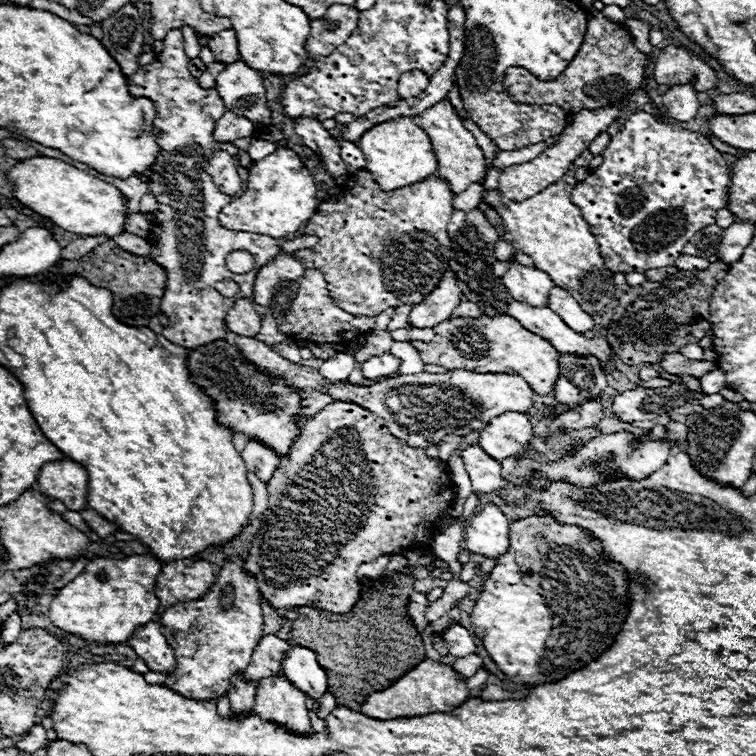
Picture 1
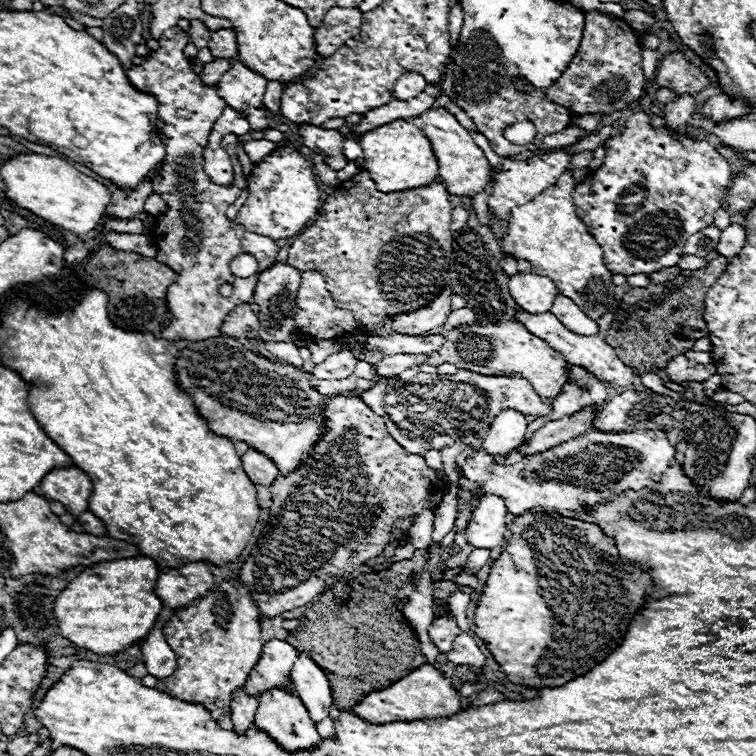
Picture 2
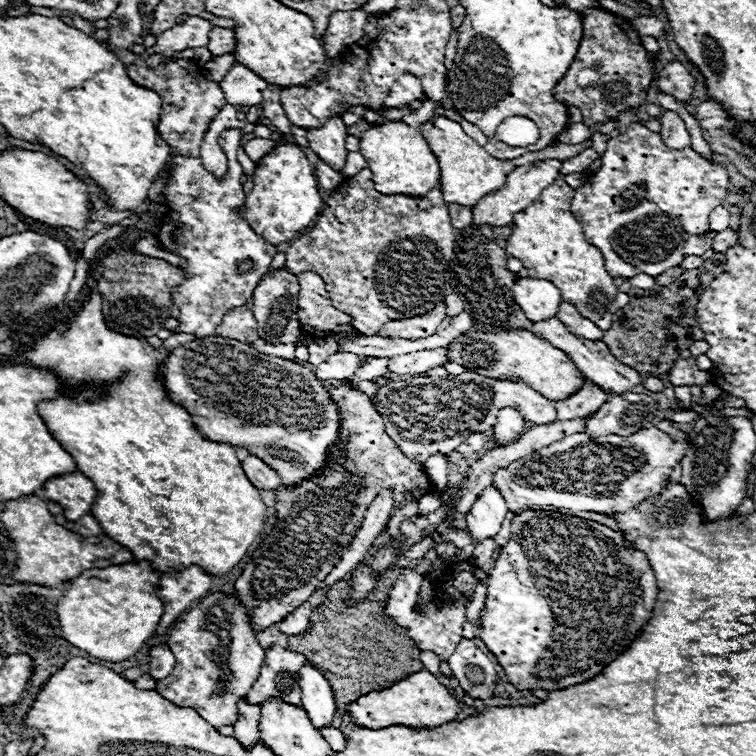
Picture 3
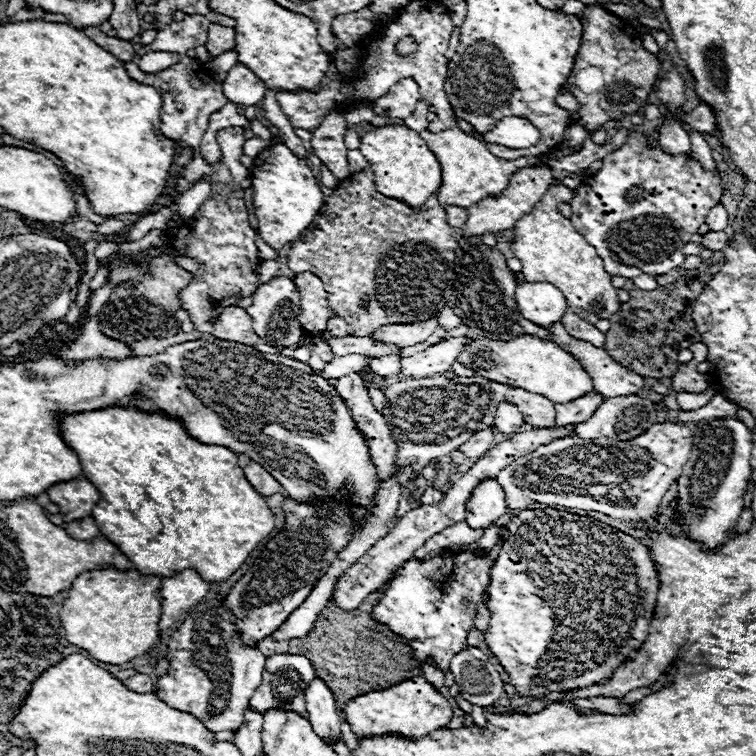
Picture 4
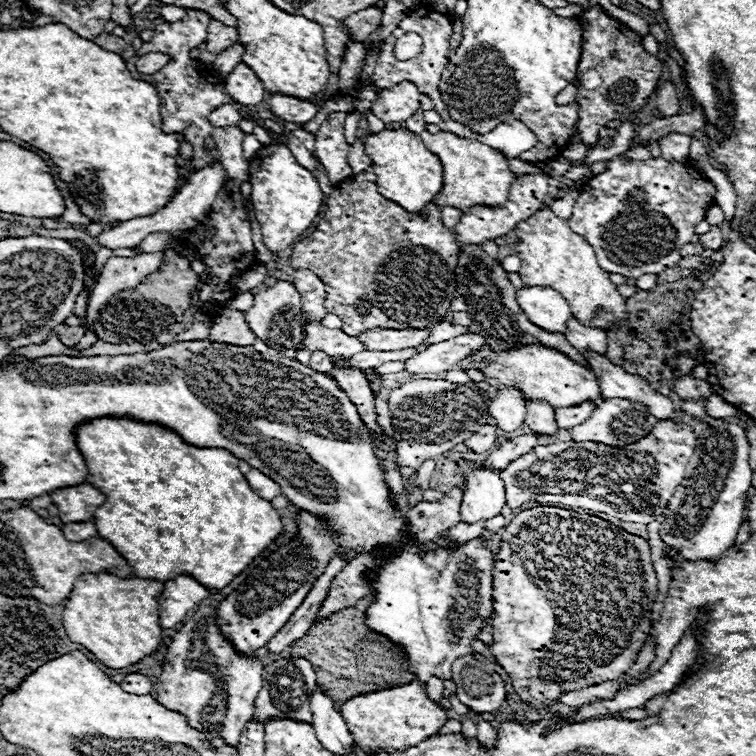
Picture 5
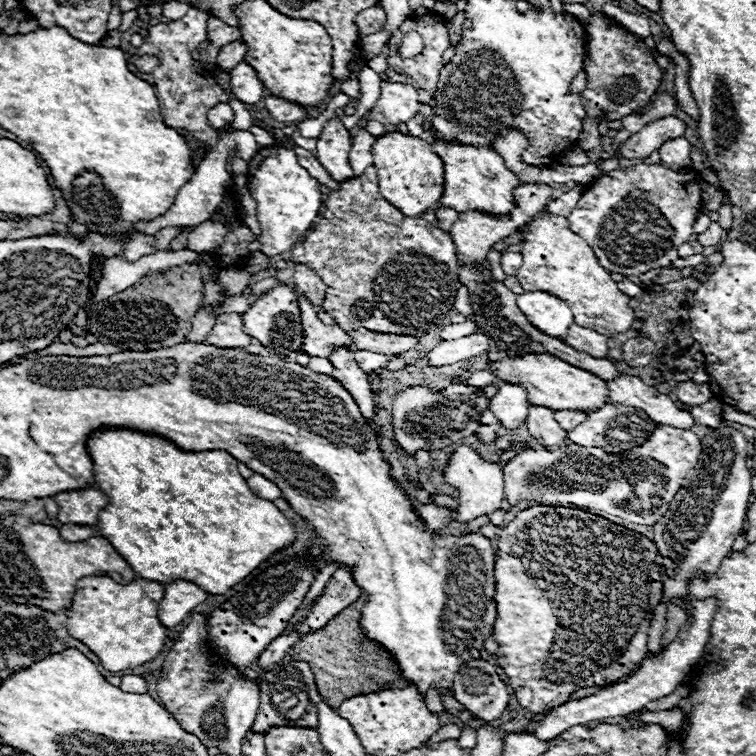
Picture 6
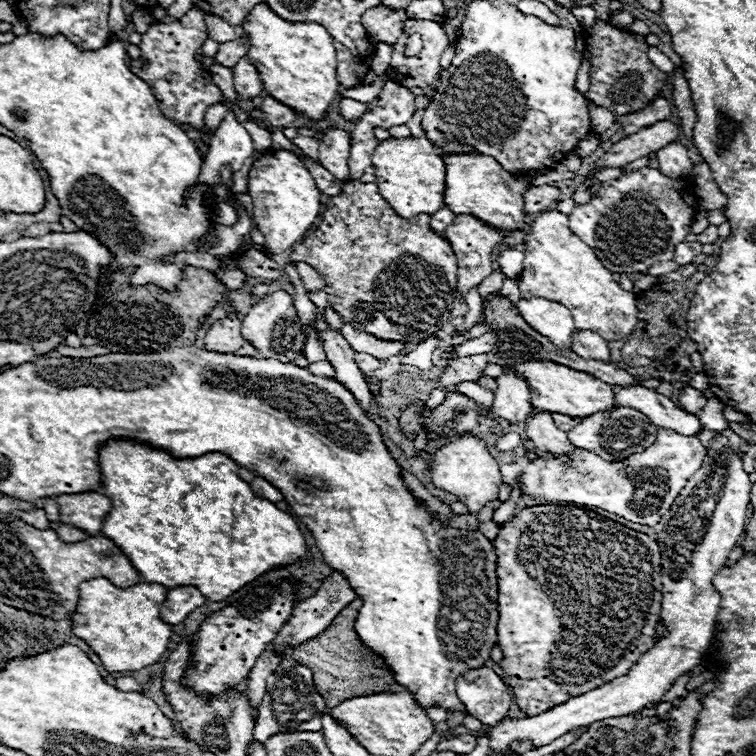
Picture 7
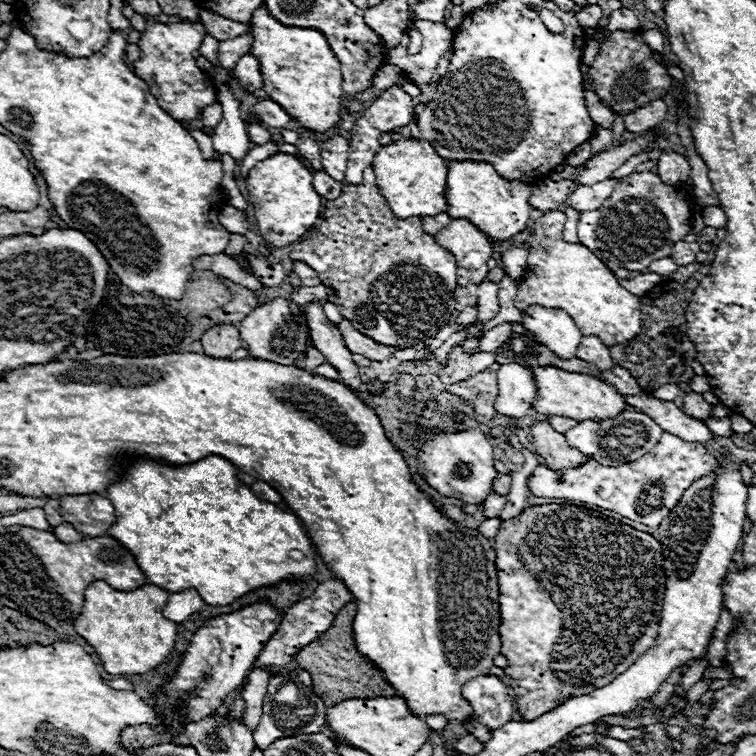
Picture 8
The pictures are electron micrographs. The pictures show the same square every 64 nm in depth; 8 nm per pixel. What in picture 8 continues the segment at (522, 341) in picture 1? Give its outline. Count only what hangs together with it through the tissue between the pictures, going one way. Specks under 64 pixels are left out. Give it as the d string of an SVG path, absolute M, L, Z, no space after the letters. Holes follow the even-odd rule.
M532 366L534 382L536 382L536 398L532 402L532 408L544 416L564 416L574 418L578 422L582 420L602 420L602 418L614 418L622 410L628 410L628 404L624 398L612 388L610 384L578 372L560 370L554 366Z

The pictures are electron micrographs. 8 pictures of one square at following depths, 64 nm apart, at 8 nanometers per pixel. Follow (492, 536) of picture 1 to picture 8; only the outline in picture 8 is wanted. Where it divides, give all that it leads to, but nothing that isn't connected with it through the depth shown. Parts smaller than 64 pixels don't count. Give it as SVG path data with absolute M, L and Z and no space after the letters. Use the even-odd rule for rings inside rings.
M466 430L454 434L438 432L436 438L422 444L418 452L418 472L440 494L476 506L480 506L492 494L492 482L498 476L498 472L494 470L492 446L480 430Z

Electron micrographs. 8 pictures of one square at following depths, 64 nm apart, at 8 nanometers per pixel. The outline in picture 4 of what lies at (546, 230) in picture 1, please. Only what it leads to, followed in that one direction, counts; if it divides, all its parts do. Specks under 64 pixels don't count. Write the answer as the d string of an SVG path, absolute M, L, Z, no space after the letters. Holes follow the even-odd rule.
M554 184L550 186L550 190L546 190L544 198L540 198L540 202L532 208L530 214L524 214L524 218L520 218L514 226L514 240L510 244L510 250L514 252L514 256L518 260L522 260L522 274L524 274L524 280L528 282L552 282L566 298L568 306L580 316L584 318L586 322L592 322L596 324L598 320L602 318L610 318L616 310L620 310L620 302L618 302L618 294L616 294L616 288L612 286L610 282L610 274L604 270L602 266L602 260L600 256L596 254L594 246L590 246L584 236L580 232L574 230L570 218L562 216L558 212L558 204L562 202L570 202L574 196L574 190L570 190L568 186L564 184Z

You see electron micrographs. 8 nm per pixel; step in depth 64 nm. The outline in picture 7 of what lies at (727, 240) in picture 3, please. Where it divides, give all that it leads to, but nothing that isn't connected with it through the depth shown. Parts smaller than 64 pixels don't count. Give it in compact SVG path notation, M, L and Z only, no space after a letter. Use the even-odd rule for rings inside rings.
M708 226L702 234L698 234L696 236L696 242L700 242L700 244L714 244L714 242L718 242L720 240L720 236L718 236L718 226Z

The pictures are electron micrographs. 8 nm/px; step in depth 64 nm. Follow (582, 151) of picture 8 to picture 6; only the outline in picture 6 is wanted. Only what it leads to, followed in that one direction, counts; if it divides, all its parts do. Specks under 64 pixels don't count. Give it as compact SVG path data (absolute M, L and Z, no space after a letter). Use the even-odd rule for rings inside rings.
M594 12L590 20L584 22L584 36L586 36L584 70L592 86L588 86L580 94L586 108L586 118L584 118L582 134L578 138L578 146L588 152L600 146L598 124L602 122L602 116L606 116L608 120L620 120L650 104L652 94L660 86L662 68L652 58L652 54L648 52L640 36L628 32L622 24L604 16L602 12Z

